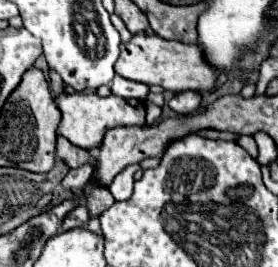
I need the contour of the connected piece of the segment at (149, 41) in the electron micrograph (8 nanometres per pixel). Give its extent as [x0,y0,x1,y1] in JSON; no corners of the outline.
[114,33,218,93]

